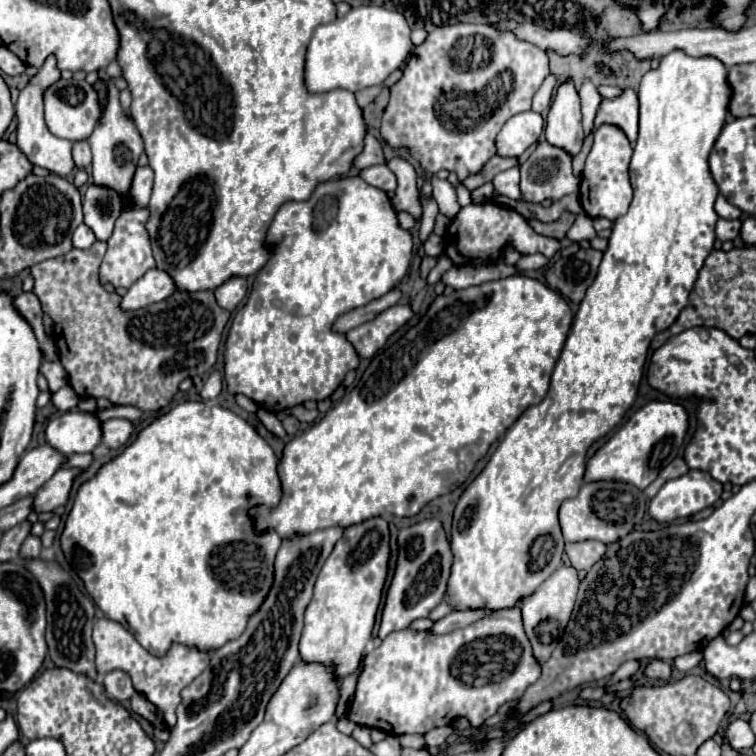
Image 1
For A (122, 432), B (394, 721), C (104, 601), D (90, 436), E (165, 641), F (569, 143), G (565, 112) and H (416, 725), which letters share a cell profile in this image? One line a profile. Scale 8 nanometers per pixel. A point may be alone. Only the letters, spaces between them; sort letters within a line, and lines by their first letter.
A
B H
C E
D
F G

